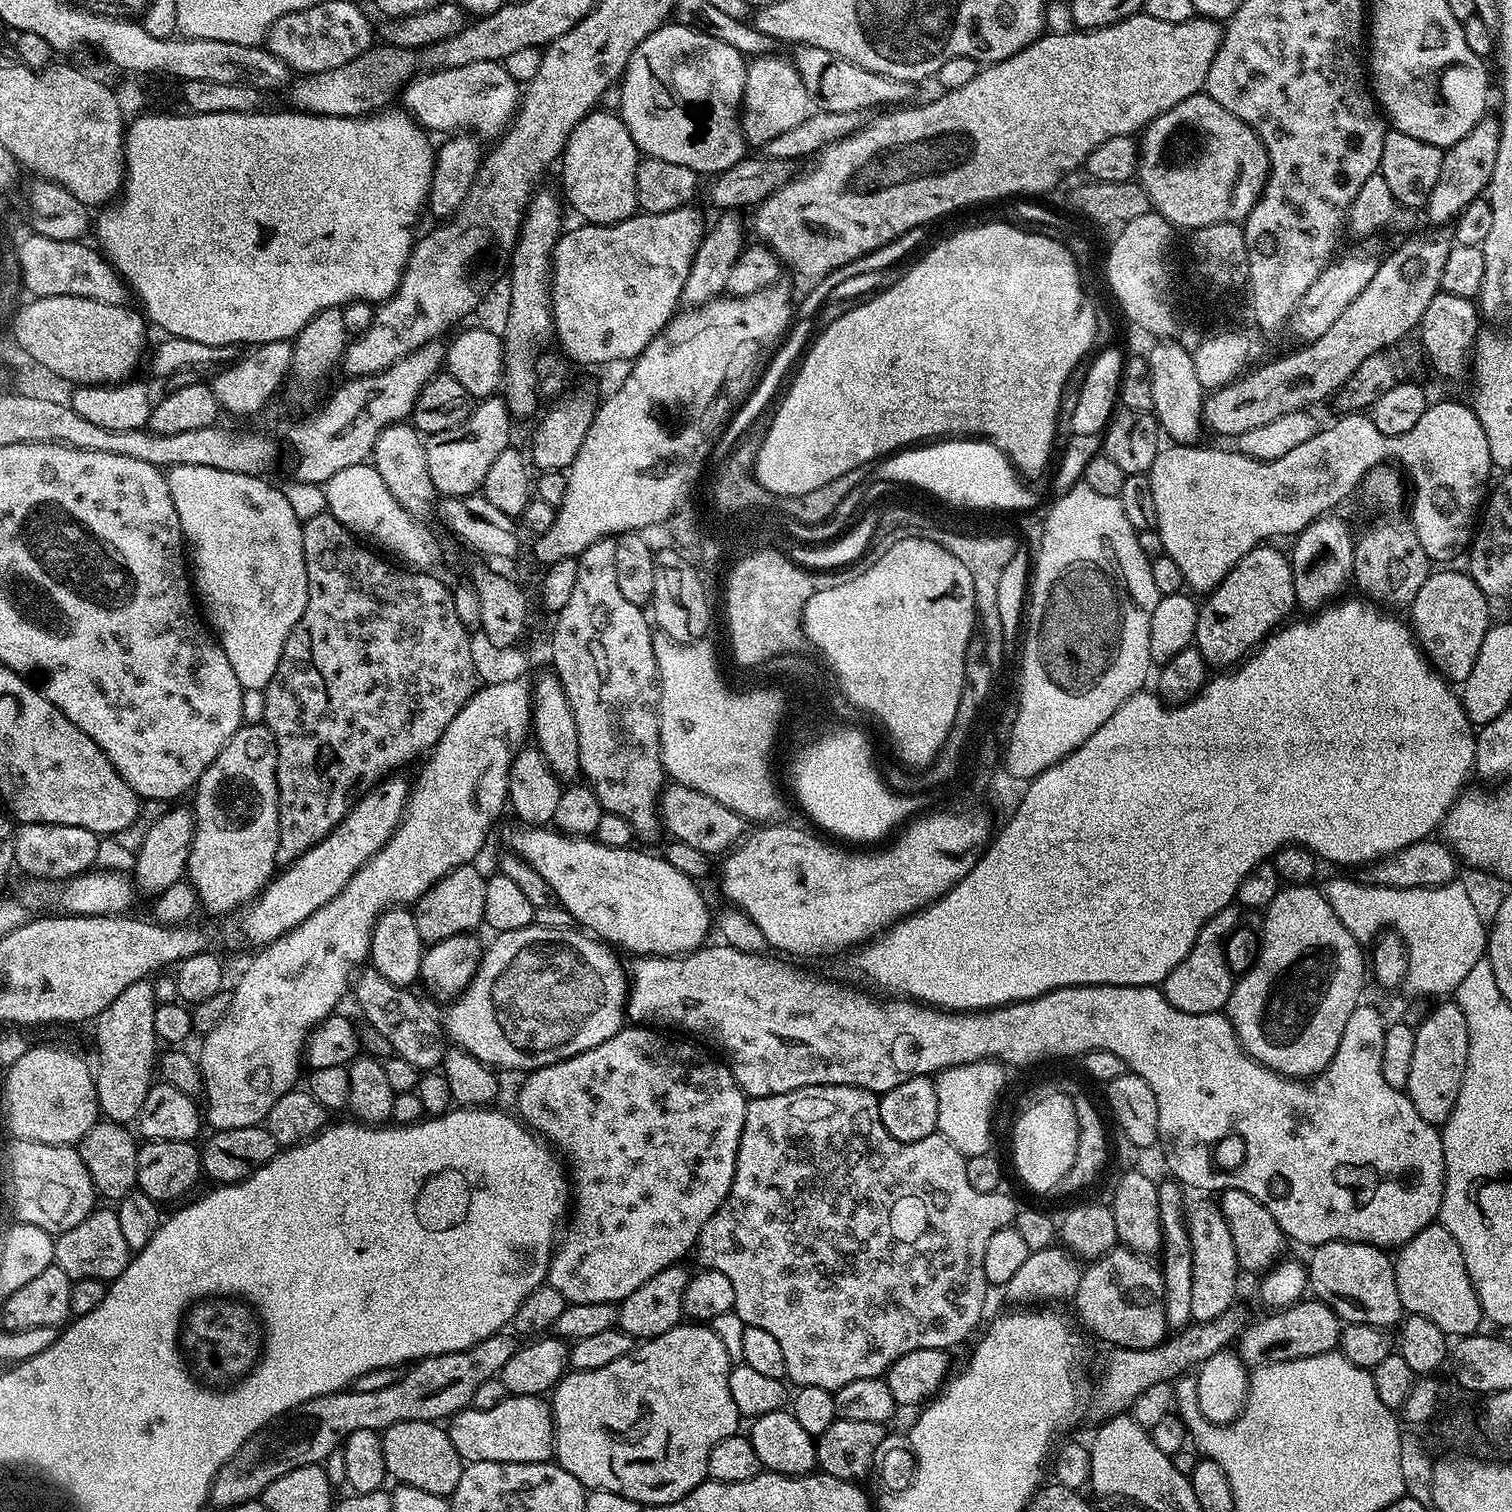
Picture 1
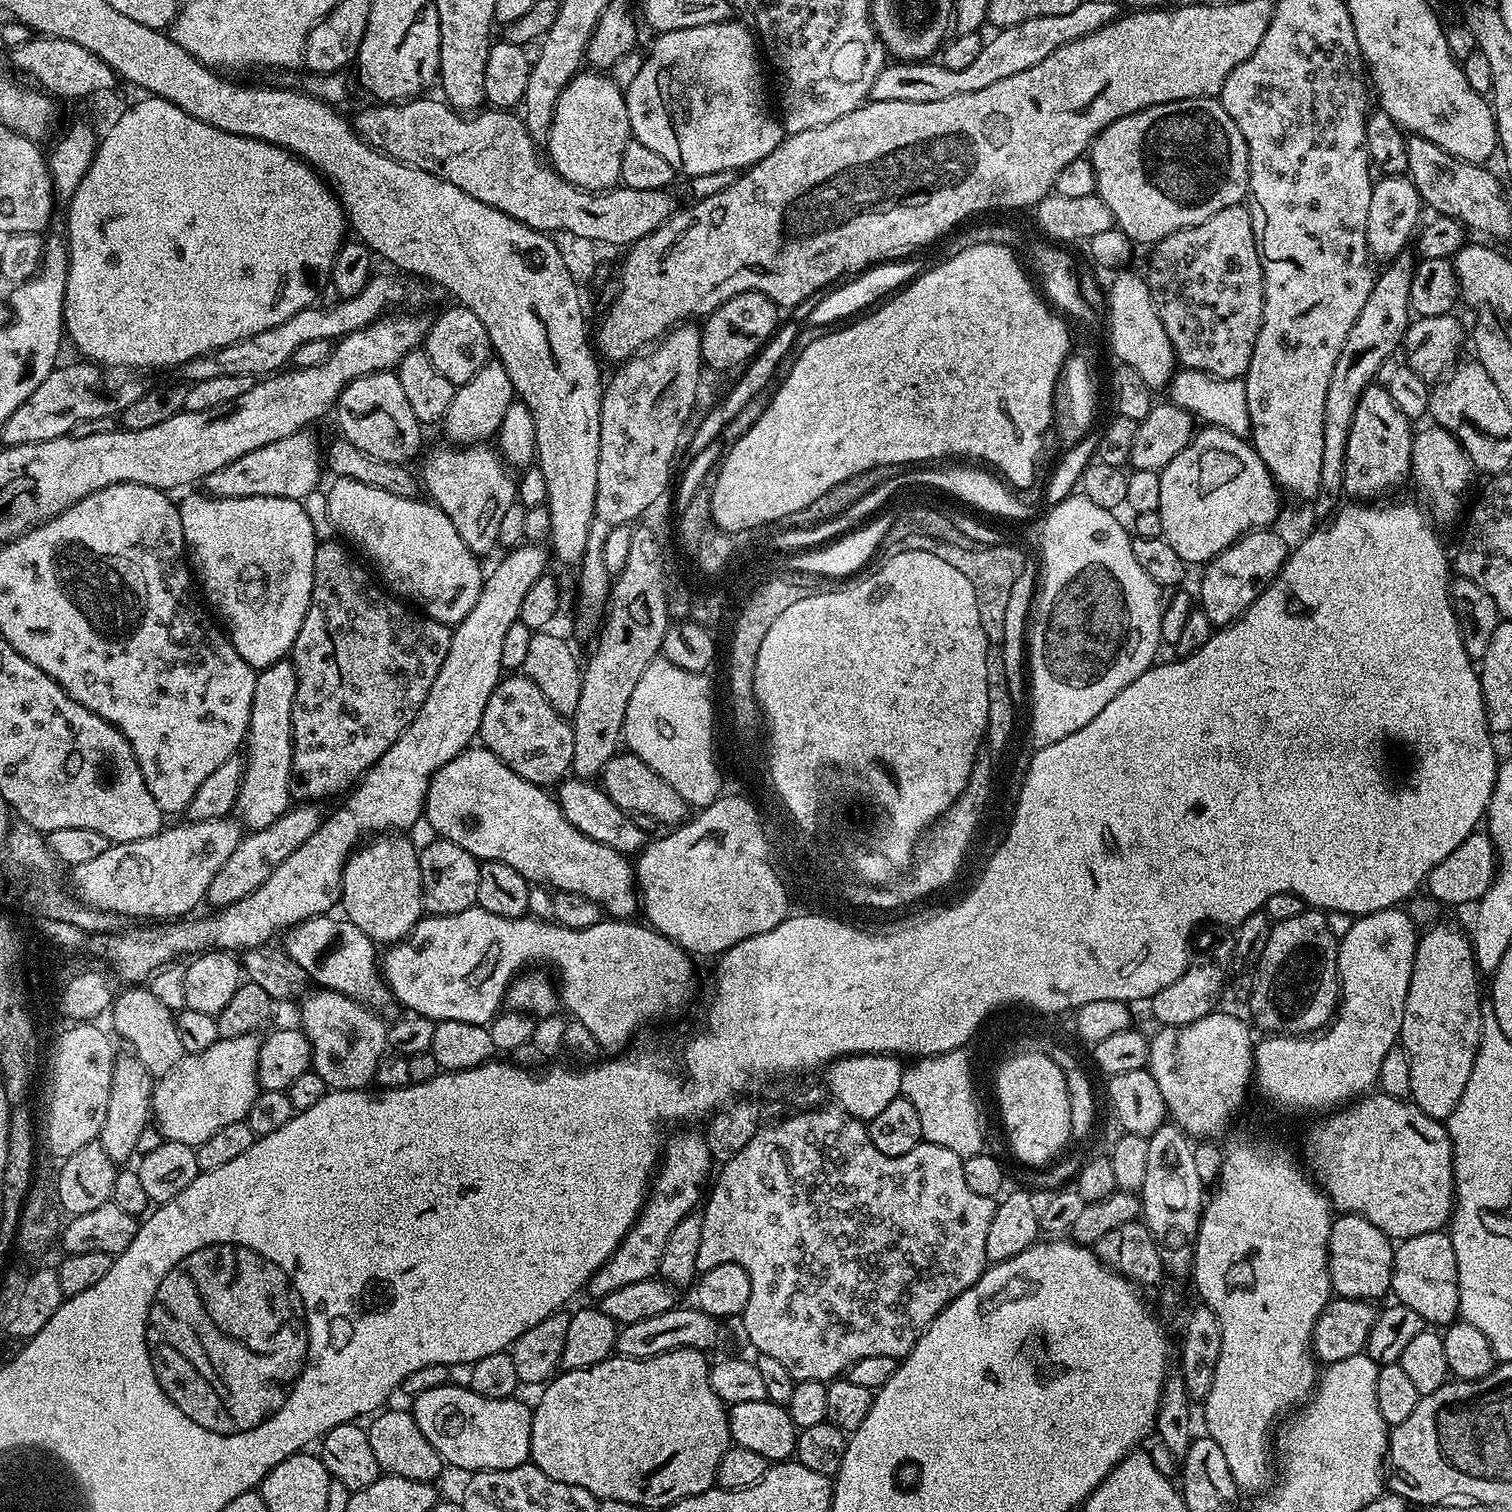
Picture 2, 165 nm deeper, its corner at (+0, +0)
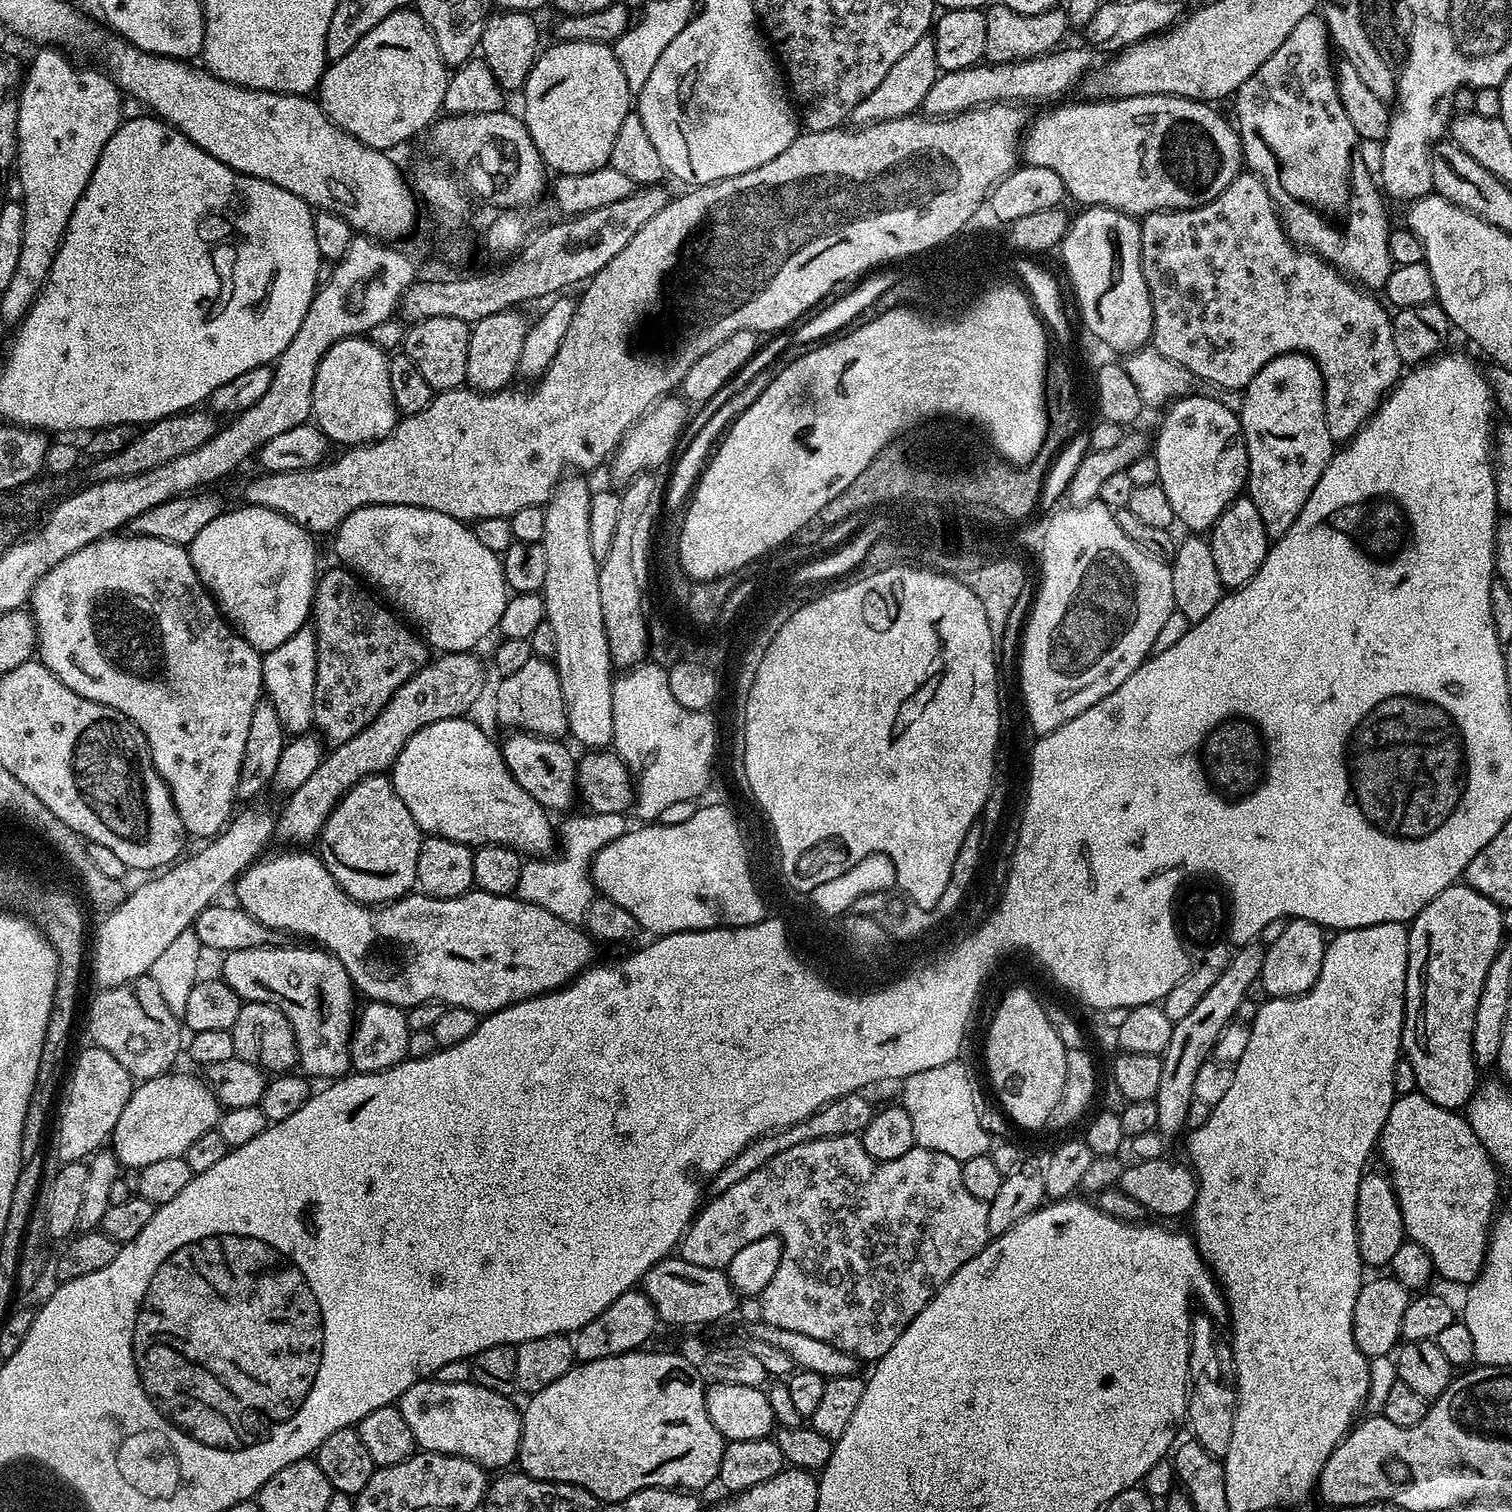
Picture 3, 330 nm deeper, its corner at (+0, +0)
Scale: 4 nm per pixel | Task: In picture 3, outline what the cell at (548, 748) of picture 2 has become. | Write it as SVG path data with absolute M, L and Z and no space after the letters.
M534 658L514 674L503 677L499 683L496 688L498 723L505 724L508 730L545 738L560 738L568 732L568 715L562 698L562 686L555 663L551 659Z

